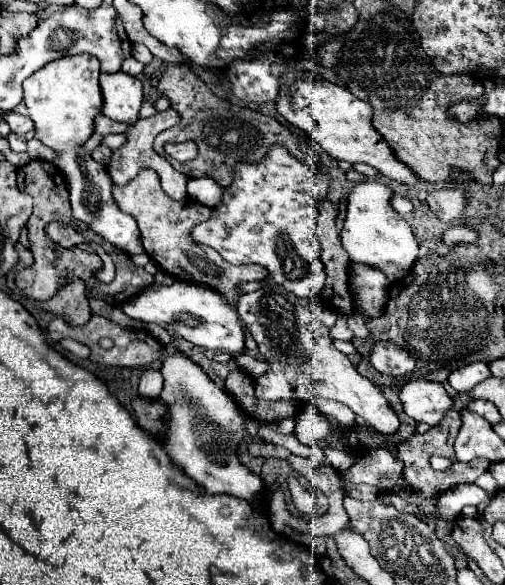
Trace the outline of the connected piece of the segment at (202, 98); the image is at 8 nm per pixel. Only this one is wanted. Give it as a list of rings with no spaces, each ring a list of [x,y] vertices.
[[[189,63],[167,65],[167,69],[159,77],[157,93],[165,95],[169,99],[171,109],[175,109],[179,113],[181,121],[179,121],[179,125],[173,125],[171,129],[165,129],[163,133],[157,135],[157,139],[153,143],[155,153],[165,155],[163,145],[169,141],[173,141],[173,143],[195,141],[199,153],[193,161],[185,161],[185,163],[171,161],[175,165],[175,169],[179,169],[187,177],[211,177],[221,187],[227,187],[227,183],[231,183],[233,165],[237,161],[255,161],[255,159],[259,161],[261,155],[267,151],[267,147],[277,143],[277,137],[279,137],[279,143],[285,145],[293,157],[307,163],[307,153],[299,147],[299,139],[289,129],[285,129],[273,117],[261,115],[247,107],[233,105],[233,103],[213,95],[211,89],[191,71]]]

